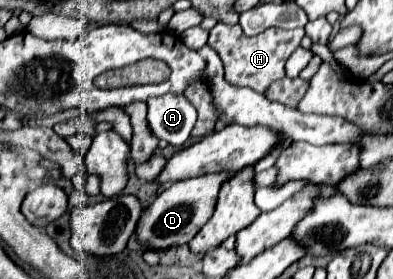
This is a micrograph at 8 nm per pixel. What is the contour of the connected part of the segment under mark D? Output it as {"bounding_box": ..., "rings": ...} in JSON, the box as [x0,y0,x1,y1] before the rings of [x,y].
{"bounding_box":[137,171,235,251],"rings":[[[221,171],[221,173],[213,173],[213,175],[181,179],[181,181],[173,183],[171,187],[167,187],[161,195],[157,195],[153,205],[143,211],[143,215],[137,223],[139,243],[145,249],[155,249],[155,251],[165,251],[169,247],[189,243],[201,231],[201,227],[211,219],[219,189],[233,175],[235,175],[233,171]]]}

